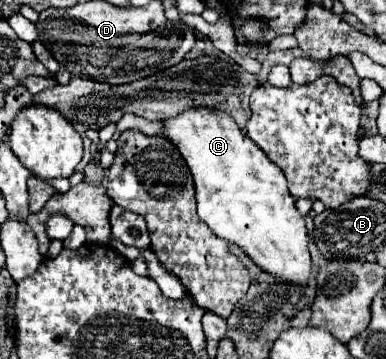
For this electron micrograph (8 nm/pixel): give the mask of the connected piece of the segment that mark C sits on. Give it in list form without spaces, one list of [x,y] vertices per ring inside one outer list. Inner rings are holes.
[[[196,108],[164,120],[168,136],[194,176],[198,216],[226,242],[234,242],[264,272],[298,288],[308,286],[312,270],[308,230],[296,210],[282,170],[224,112]]]

